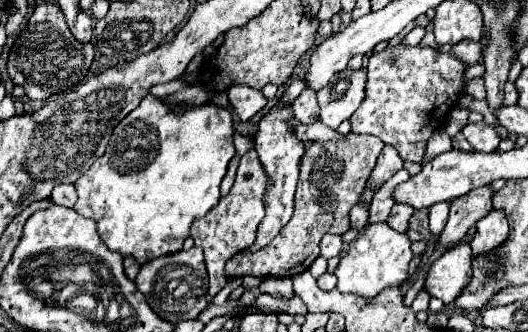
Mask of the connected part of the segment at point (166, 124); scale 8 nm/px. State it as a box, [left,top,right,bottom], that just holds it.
[74,95,236,265]

